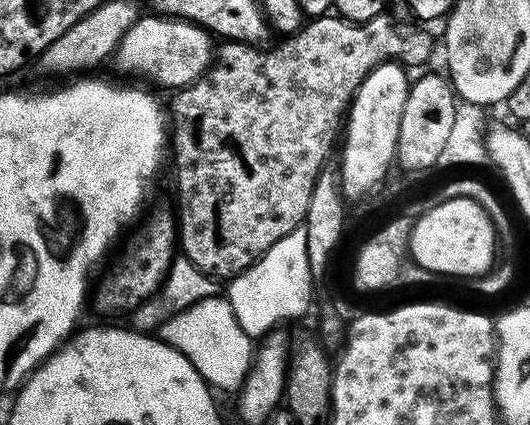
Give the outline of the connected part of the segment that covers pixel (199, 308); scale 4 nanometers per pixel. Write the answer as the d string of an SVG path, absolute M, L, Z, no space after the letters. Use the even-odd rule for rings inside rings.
M221 294L208 296L188 305L183 311L167 316L156 330L157 338L176 349L200 373L211 388L237 393L250 371L252 339L237 323L236 313L226 297Z

